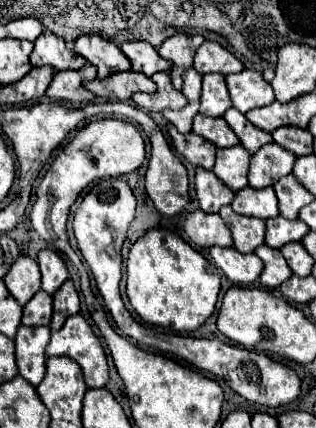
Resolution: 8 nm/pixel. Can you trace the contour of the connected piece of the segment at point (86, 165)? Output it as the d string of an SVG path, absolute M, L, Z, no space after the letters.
M119 118L95 120L95 122L89 122L87 126L83 126L75 134L75 138L59 152L59 156L55 158L55 162L51 164L49 172L43 176L43 180L37 188L37 200L35 200L33 210L31 210L31 224L33 224L35 232L45 242L53 244L55 250L65 254L73 262L73 266L79 270L79 274L81 274L81 292L85 294L85 302L87 302L89 310L95 308L95 296L91 292L89 274L87 274L81 258L75 254L75 250L69 246L69 240L67 240L65 224L67 224L69 208L77 200L79 192L87 184L91 184L93 180L123 176L123 174L135 172L141 166L143 160L145 160L145 142L143 142L139 130L131 122L125 122L125 120L119 120Z

